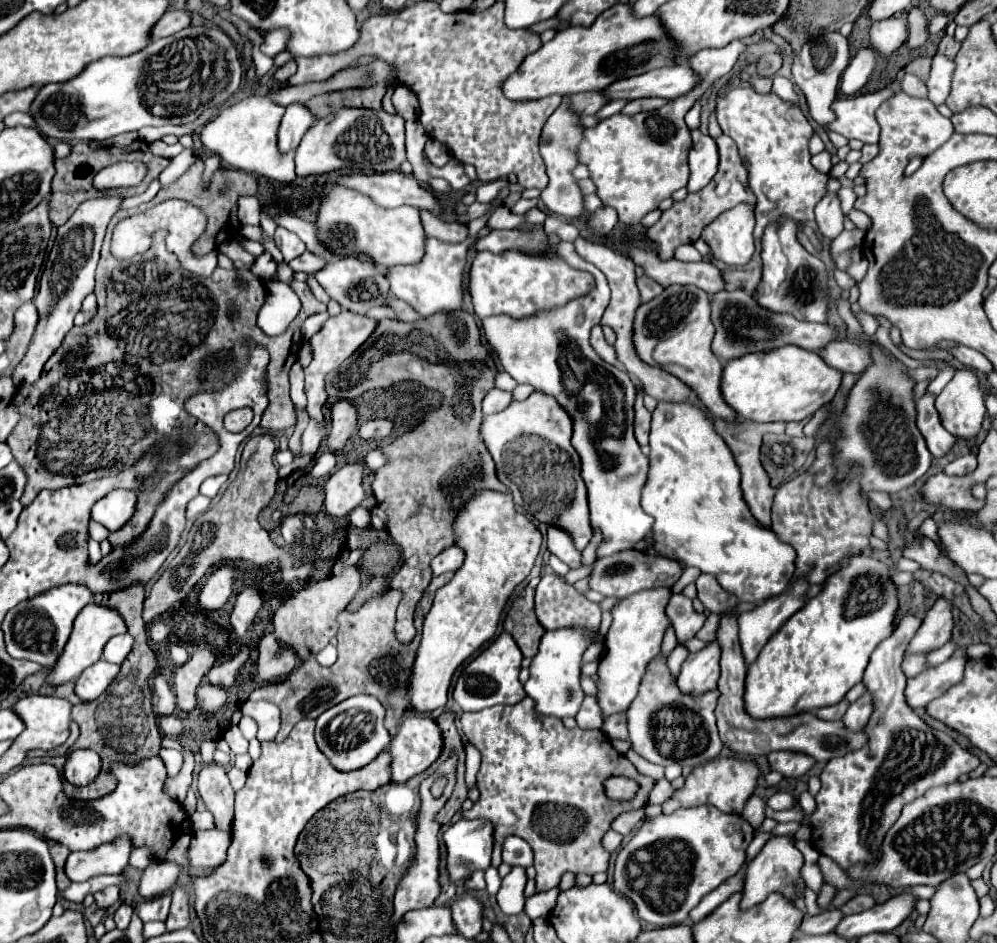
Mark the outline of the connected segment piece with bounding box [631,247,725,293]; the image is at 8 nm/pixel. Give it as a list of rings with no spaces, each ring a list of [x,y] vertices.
[[[633,249],[631,259],[635,265],[645,269],[645,275],[659,281],[663,287],[669,285],[695,285],[707,293],[717,293],[725,287],[721,269],[711,261],[697,261],[697,263],[683,263],[677,259],[661,261],[657,253],[647,249]]]

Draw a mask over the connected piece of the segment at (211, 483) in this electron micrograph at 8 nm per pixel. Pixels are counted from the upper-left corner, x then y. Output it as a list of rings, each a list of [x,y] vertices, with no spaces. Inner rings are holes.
[[[215,475],[215,477],[205,479],[203,485],[201,485],[201,493],[213,499],[213,497],[219,493],[219,489],[221,489],[221,485],[223,485],[225,481],[227,481],[227,475]]]

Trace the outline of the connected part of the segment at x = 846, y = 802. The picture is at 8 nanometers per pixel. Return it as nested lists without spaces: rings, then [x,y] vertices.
[[[911,613],[903,615],[897,621],[891,637],[883,639],[877,645],[877,649],[871,653],[871,661],[863,677],[867,691],[871,691],[875,697],[875,711],[867,723],[869,745],[859,751],[847,753],[843,757],[831,759],[821,773],[821,791],[815,797],[817,811],[811,815],[811,841],[821,855],[835,859],[841,869],[849,869],[851,865],[859,861],[865,861],[865,863],[875,861],[879,857],[879,849],[881,849],[881,841],[885,833],[899,819],[901,809],[907,803],[911,803],[913,799],[917,799],[919,795],[923,795],[927,789],[935,785],[955,783],[963,773],[971,773],[979,765],[979,759],[973,753],[959,747],[959,743],[955,743],[945,731],[929,727],[905,701],[907,677],[903,675],[901,661],[903,661],[905,647],[915,635],[915,631],[919,629],[919,625],[921,625],[919,617]]]

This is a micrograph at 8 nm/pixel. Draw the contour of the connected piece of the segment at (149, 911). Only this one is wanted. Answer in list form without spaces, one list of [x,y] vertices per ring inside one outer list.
[[[161,895],[153,901],[147,901],[145,905],[133,903],[133,907],[137,909],[139,917],[147,923],[147,921],[165,921],[169,915],[169,905],[171,905],[171,895]]]

